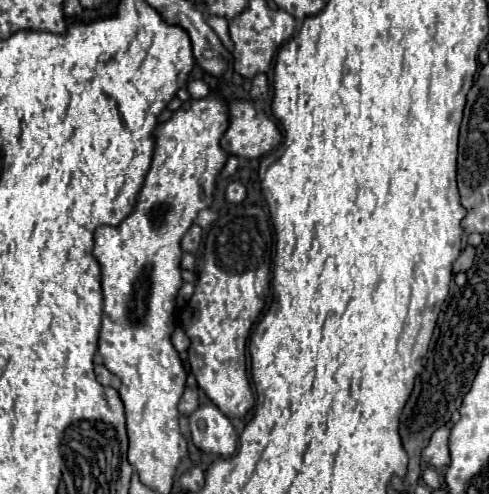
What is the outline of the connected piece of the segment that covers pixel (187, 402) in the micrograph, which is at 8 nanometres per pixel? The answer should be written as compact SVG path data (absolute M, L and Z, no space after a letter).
M186 387L180 403L178 403L178 409L182 415L190 415L194 409L198 407L198 391L192 389L192 387Z

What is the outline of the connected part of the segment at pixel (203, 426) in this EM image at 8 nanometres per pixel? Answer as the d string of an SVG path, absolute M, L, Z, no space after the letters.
M216 405L198 407L190 415L190 433L194 445L204 453L229 457L238 447L238 435L230 419Z

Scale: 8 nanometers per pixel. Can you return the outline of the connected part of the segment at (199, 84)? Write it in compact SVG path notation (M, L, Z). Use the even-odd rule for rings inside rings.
M194 79L194 81L188 83L188 93L190 93L190 97L194 97L194 99L202 99L202 97L206 97L206 95L210 93L210 89L208 89L208 85L206 85L204 81Z

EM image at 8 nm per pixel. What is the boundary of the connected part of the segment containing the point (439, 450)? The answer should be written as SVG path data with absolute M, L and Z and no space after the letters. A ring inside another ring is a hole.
M440 427L436 429L436 433L432 435L428 447L422 451L422 459L432 465L432 467L446 467L450 463L450 453L448 453L448 437L450 437L450 429L448 427Z

